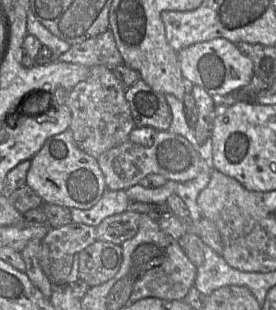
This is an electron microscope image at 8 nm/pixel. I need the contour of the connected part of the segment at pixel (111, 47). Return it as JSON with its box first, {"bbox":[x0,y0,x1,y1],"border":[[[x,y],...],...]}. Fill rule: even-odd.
{"bbox":[55,29,123,69],"border":[[[110,29],[96,37],[71,45],[68,51],[56,57],[55,60],[87,67],[103,65],[109,69],[123,64],[122,56]]]}

